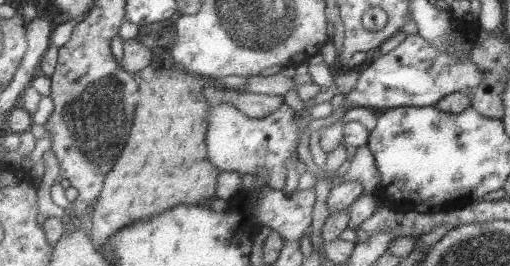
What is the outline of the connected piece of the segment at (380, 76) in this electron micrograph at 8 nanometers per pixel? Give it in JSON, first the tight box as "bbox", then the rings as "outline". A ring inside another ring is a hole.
{"bbox":[344,35,483,110],"outline":[[[406,35],[396,48],[373,60],[359,73],[356,84],[349,91],[344,102],[347,110],[355,107],[395,108],[434,106],[446,94],[473,91],[483,75],[467,55],[452,56],[433,49],[427,41],[415,35]]]}

